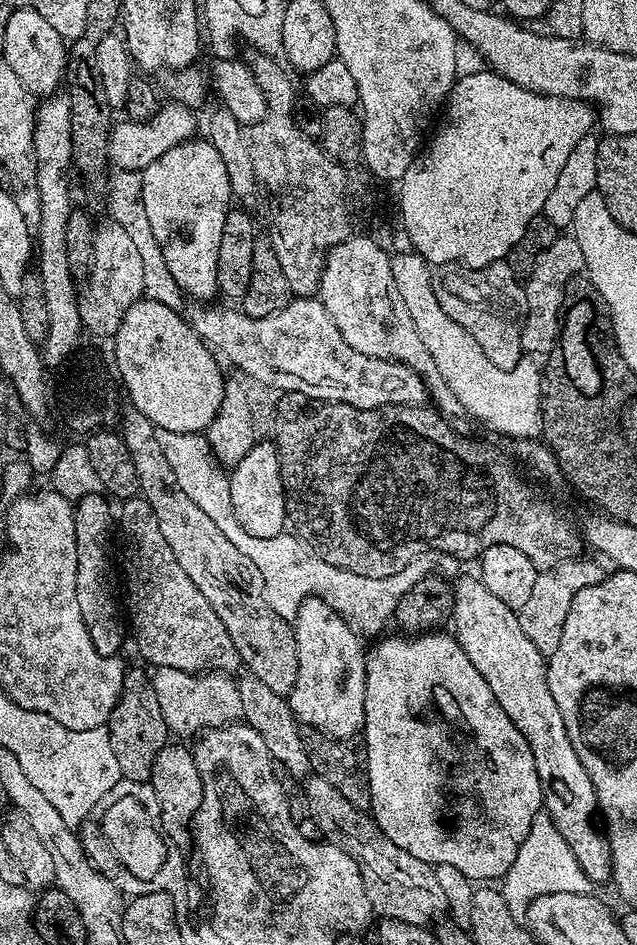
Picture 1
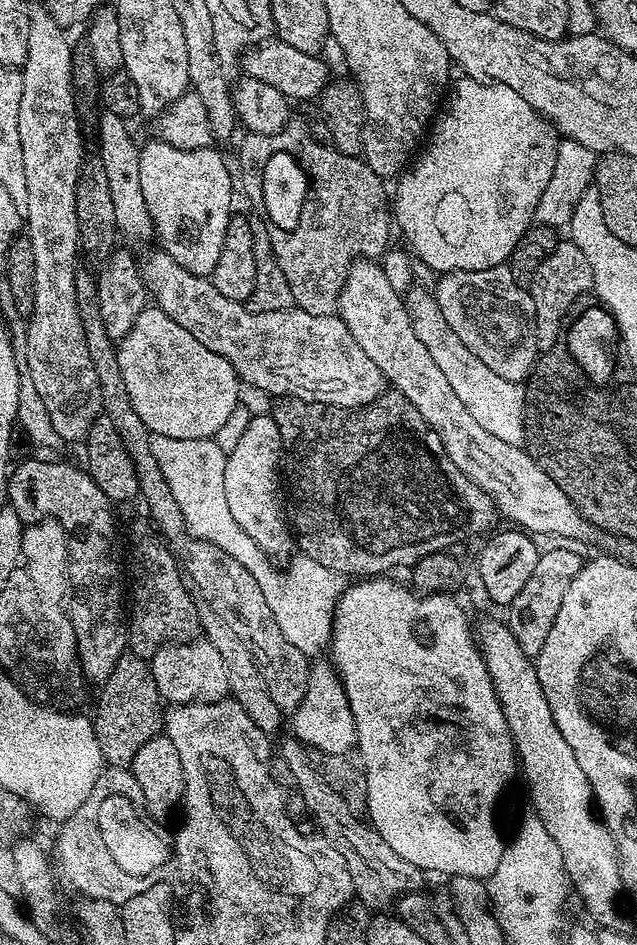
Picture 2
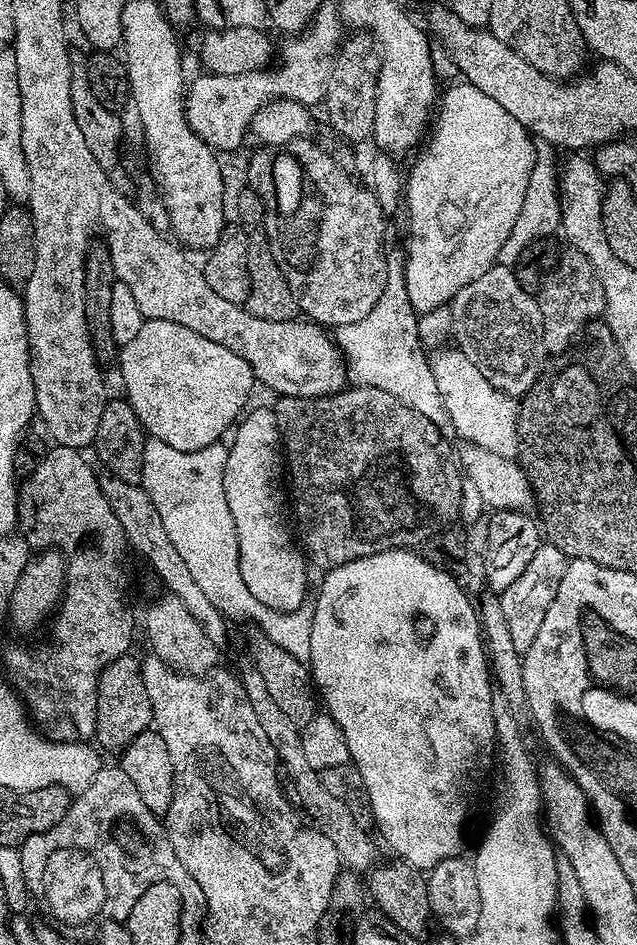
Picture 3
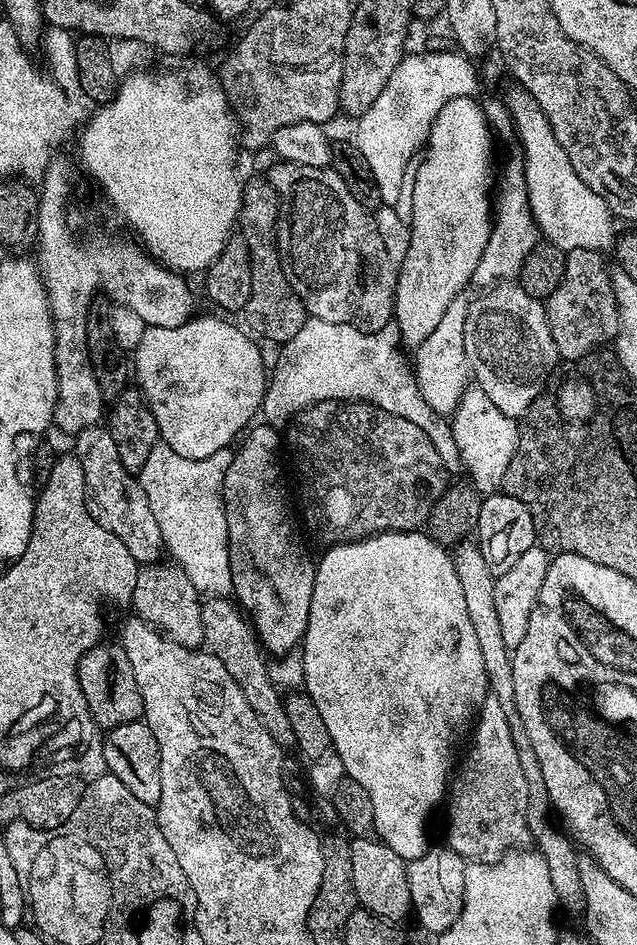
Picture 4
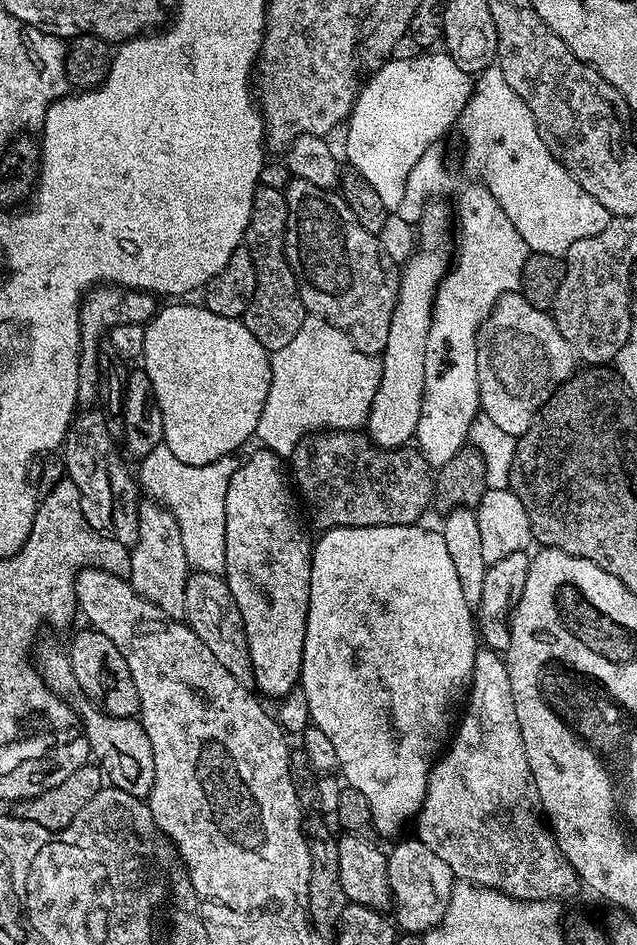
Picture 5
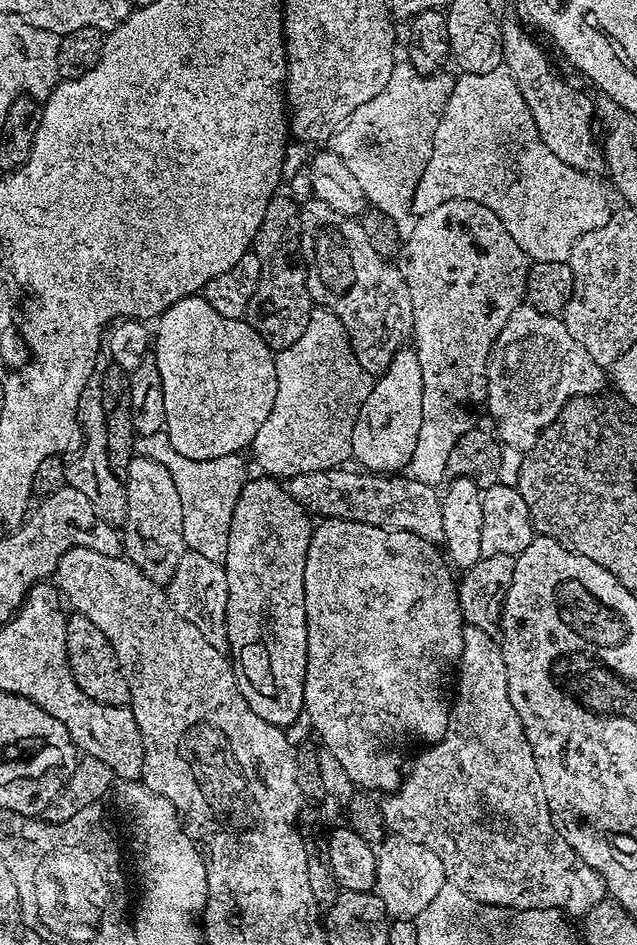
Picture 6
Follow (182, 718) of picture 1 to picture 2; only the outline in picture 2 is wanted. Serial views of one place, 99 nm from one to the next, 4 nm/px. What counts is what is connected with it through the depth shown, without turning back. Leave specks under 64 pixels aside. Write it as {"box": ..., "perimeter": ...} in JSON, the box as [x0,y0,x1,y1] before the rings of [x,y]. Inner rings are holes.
{"box":[150,638,229,706],"perimeter":[[[206,638],[166,643],[153,654],[150,663],[154,682],[158,686],[161,697],[169,705],[191,706],[197,702],[222,700],[229,695],[226,666],[222,663],[218,650]]]}

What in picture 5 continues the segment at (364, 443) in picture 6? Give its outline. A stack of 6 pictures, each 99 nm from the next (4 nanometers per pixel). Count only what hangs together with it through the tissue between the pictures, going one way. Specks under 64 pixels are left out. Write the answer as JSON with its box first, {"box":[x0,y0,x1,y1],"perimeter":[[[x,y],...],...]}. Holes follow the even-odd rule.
{"box":[366,202,450,448],"perimeter":[[[432,202],[425,207],[418,225],[418,247],[403,265],[400,274],[398,302],[394,306],[394,318],[390,318],[390,334],[380,362],[380,385],[374,394],[374,402],[368,411],[366,435],[377,448],[403,448],[415,437],[418,418],[422,414],[422,394],[426,382],[426,338],[432,321],[432,303],[444,275],[450,271],[450,212],[442,205]]]}

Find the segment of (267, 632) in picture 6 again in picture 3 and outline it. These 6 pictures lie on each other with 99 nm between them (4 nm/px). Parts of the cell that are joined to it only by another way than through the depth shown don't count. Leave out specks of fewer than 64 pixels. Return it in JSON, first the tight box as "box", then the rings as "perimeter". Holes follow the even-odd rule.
{"box":[224,407,309,614],"perimeter":[[[271,407],[254,408],[243,413],[234,428],[234,442],[227,445],[224,471],[226,506],[230,506],[236,527],[242,582],[246,582],[250,594],[267,608],[281,614],[296,614],[301,611],[304,595],[308,592],[309,565],[294,539],[293,529],[292,532],[288,529],[289,513],[288,516],[284,513],[286,468],[282,463],[275,411]]]}

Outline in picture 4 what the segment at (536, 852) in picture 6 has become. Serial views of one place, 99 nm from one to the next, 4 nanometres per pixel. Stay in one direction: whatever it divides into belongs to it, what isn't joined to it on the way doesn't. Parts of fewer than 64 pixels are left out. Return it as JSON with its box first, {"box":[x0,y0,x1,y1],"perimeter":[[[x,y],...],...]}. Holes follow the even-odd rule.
{"box":[446,694,530,865],"perimeter":[[[489,694],[484,699],[471,729],[471,736],[472,745],[464,761],[461,764],[459,761],[446,793],[446,844],[466,862],[495,865],[496,861],[527,845],[524,843],[530,840],[526,822],[526,778],[522,774],[522,762],[518,762],[514,734],[510,734],[510,722],[506,722],[506,710],[502,710],[502,702],[498,702],[495,696]]]}

